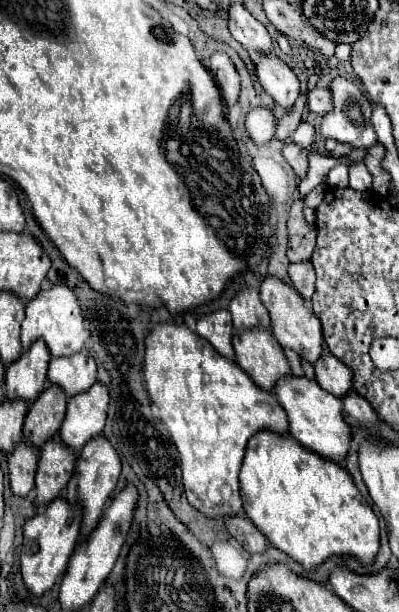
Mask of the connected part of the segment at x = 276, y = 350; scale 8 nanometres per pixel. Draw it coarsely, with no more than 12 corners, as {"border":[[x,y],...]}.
{"border":[[265,328],[235,332],[237,364],[265,392],[293,374]]}

